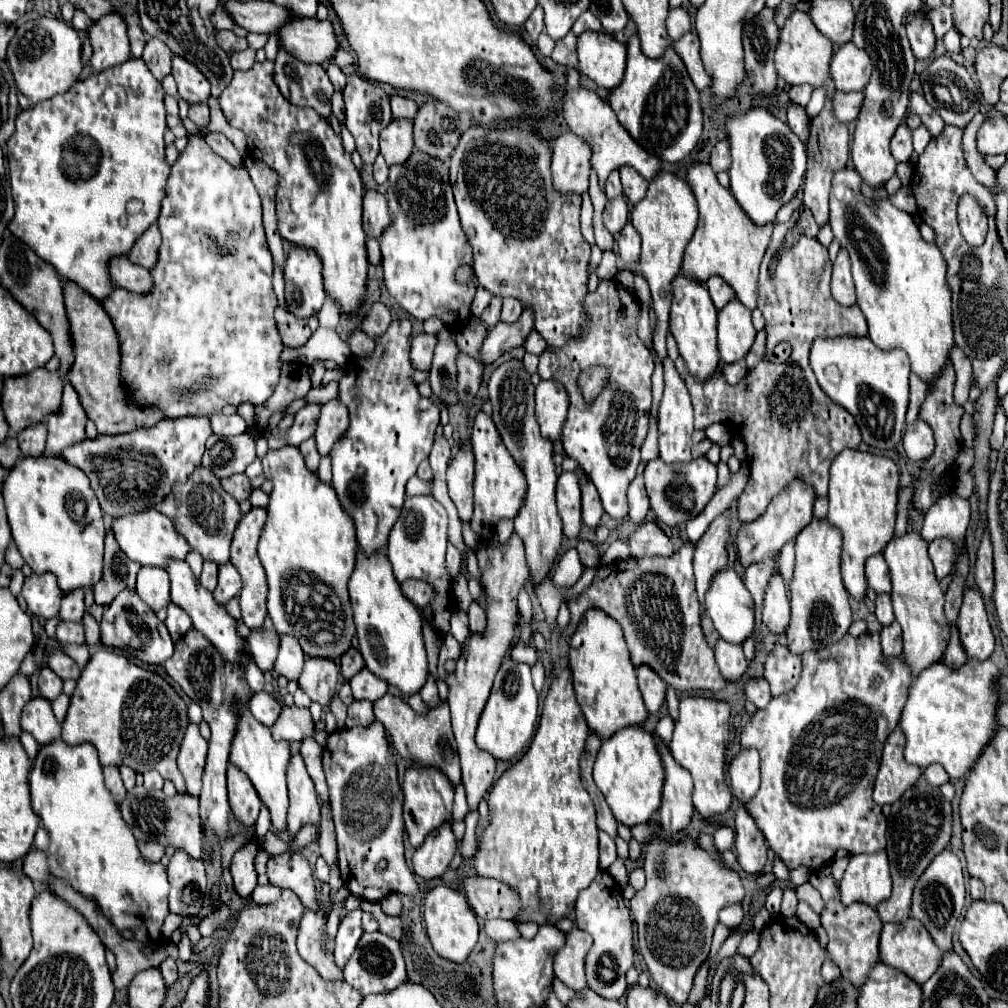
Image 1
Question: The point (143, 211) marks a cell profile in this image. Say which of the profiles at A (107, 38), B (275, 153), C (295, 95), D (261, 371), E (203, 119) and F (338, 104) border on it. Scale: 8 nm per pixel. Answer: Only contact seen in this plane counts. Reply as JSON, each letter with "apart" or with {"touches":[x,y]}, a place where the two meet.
{"A":{"touches":[111,67]},"B":"apart","C":"apart","D":{"touches":[164,193]},"E":"apart","F":"apart"}

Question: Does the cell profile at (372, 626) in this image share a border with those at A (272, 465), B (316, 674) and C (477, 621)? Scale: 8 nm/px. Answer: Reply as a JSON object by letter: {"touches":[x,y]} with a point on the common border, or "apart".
{"A":{"touches":[349,594]},"B":"apart","C":"apart"}

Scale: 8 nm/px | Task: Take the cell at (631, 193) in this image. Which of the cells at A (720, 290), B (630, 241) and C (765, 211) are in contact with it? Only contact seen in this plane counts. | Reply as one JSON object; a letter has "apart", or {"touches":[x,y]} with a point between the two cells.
{"A":"apart","B":"apart","C":"apart"}

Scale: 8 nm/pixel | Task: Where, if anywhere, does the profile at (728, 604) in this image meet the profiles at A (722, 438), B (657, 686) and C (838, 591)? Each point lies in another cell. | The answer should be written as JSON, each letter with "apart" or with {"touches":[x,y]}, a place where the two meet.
{"A":"apart","B":"apart","C":"apart"}

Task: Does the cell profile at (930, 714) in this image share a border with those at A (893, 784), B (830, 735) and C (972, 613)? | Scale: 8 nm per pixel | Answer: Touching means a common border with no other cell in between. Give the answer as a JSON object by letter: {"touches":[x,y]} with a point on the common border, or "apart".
{"A":{"touches":[904,749]},"B":{"touches":[905,703]},"C":{"touches":[978,662]}}

